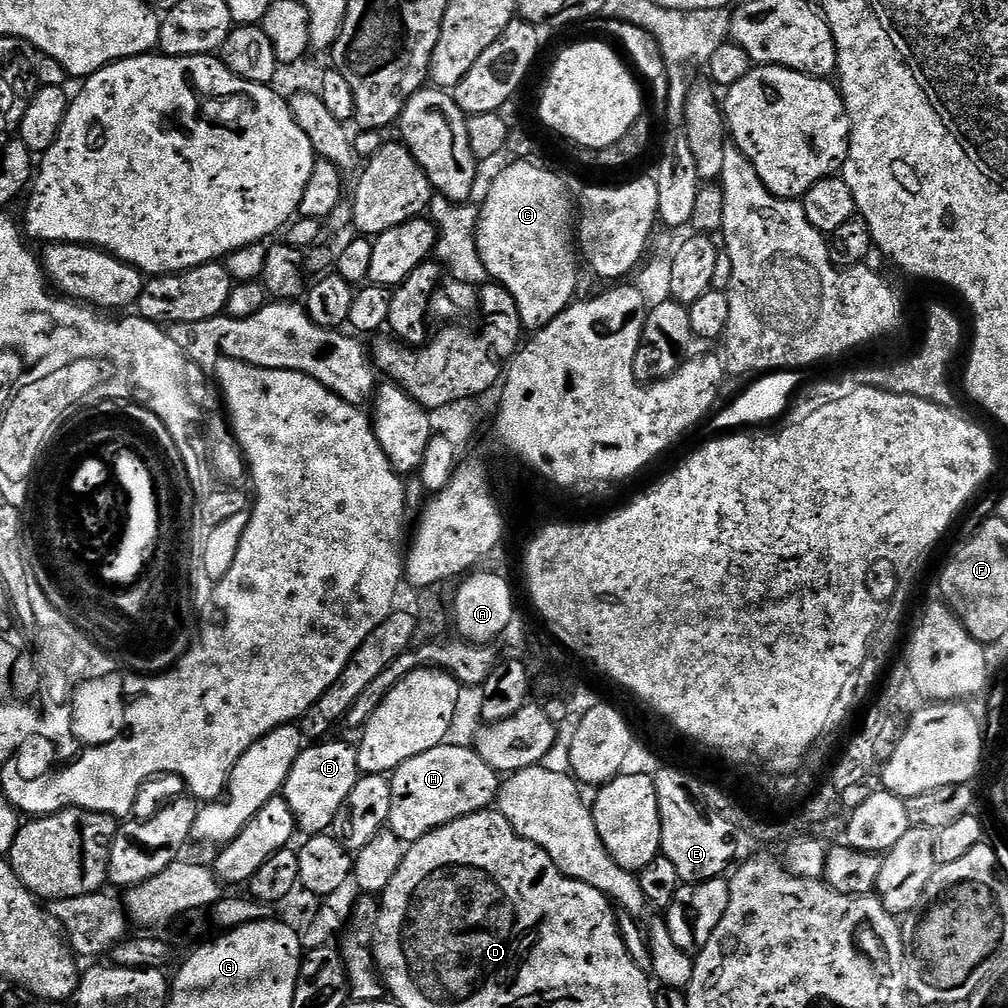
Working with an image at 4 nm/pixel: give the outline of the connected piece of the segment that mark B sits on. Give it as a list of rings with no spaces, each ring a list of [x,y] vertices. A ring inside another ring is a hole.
[[[325,738],[305,746],[298,754],[294,766],[290,766],[290,774],[284,783],[284,801],[294,814],[297,829],[304,832],[305,837],[319,836],[331,829],[335,815],[362,777],[358,766],[357,745],[332,739]]]

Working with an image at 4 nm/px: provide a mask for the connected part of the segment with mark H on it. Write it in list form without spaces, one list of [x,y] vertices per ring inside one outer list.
[[[445,743],[434,746],[434,750],[426,750],[426,754],[418,754],[414,758],[406,758],[391,773],[392,805],[390,806],[387,823],[390,830],[405,845],[414,843],[418,838],[433,832],[438,826],[444,826],[462,818],[471,812],[483,812],[497,803],[502,783],[501,773],[495,772],[476,753],[475,747],[448,745]]]

